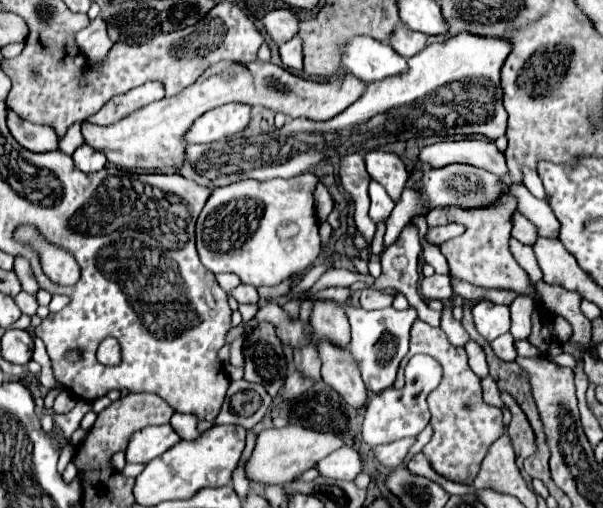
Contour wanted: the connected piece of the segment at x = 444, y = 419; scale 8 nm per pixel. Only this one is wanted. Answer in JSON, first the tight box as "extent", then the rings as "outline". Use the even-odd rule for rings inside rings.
{"extent":[394,320,504,484],"outline":[[[416,320],[412,324],[410,350],[400,363],[394,387],[400,389],[404,386],[404,370],[414,354],[430,354],[436,360],[440,360],[440,364],[444,368],[444,376],[442,376],[440,386],[434,392],[430,392],[430,396],[428,396],[428,406],[430,406],[430,414],[432,414],[430,424],[434,428],[434,436],[424,446],[422,452],[426,454],[432,468],[440,476],[444,476],[452,482],[472,484],[478,470],[480,470],[480,462],[486,456],[490,444],[504,434],[502,412],[496,406],[484,404],[480,378],[470,370],[466,350],[452,346],[440,328],[434,328],[422,320]]]}

